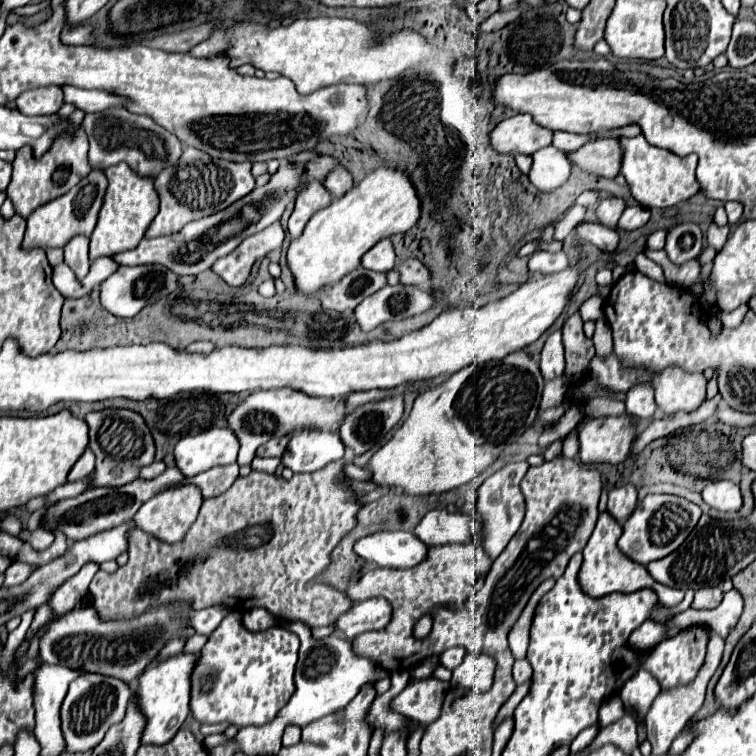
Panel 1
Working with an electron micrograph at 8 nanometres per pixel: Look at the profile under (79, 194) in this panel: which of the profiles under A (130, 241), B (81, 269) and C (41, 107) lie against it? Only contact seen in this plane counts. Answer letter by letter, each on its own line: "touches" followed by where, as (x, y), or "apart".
A: touches (102, 201)
B: touches (75, 236)
C: apart

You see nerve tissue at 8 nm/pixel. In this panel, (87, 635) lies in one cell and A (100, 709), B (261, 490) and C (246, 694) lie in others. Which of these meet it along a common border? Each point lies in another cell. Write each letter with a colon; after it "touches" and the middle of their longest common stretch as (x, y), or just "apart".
A: touches (109, 676)
B: touches (128, 618)
C: touches (219, 623)

